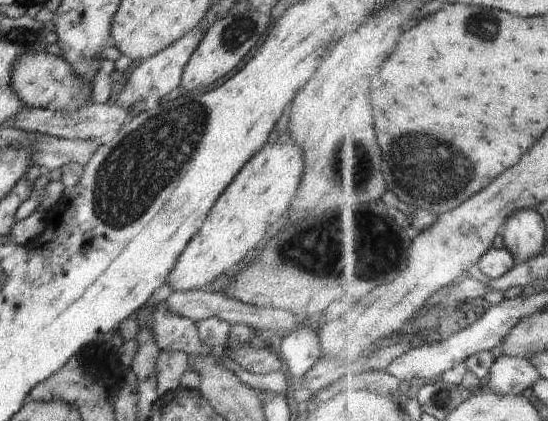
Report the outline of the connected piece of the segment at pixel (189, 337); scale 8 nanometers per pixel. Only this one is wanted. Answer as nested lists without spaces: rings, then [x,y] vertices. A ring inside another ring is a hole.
[[[165,301],[156,306],[151,325],[155,333],[156,345],[163,352],[184,352],[187,355],[212,355],[211,348],[198,339],[196,325],[189,319],[171,314],[165,307]]]

